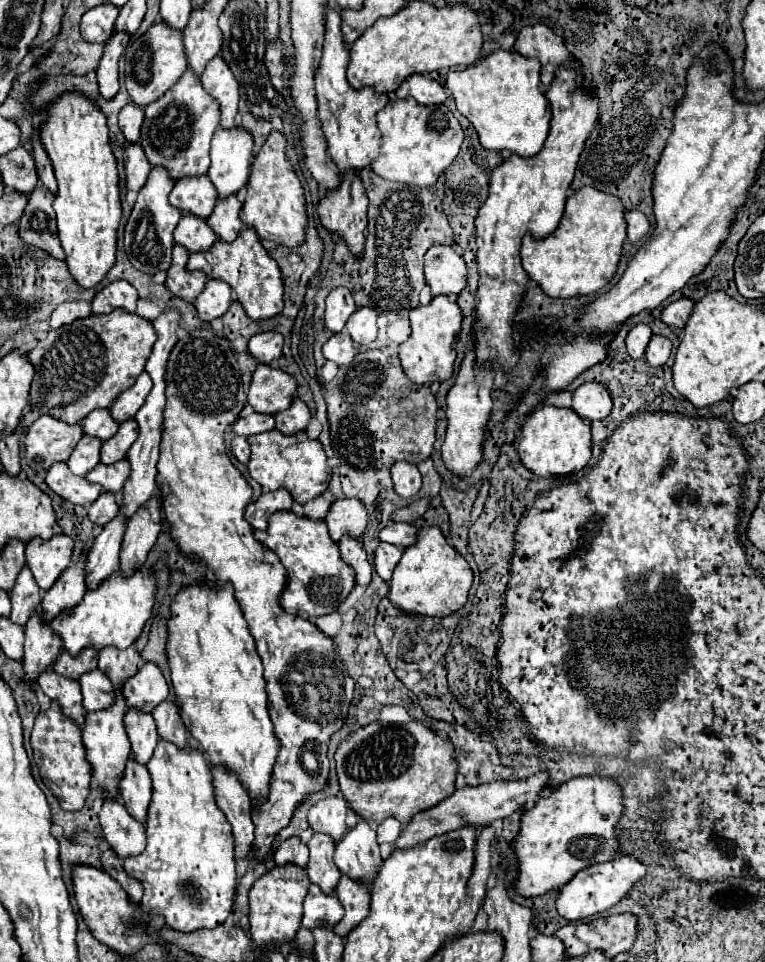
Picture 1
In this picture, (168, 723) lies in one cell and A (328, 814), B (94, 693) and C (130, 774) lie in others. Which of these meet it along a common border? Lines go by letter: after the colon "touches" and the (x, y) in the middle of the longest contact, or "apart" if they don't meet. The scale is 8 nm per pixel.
A: apart
B: apart
C: apart

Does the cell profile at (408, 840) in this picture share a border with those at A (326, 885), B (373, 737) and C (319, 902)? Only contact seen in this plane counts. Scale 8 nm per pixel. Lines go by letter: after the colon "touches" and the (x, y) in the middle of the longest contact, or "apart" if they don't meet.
A: apart
B: touches (429, 808)
C: apart

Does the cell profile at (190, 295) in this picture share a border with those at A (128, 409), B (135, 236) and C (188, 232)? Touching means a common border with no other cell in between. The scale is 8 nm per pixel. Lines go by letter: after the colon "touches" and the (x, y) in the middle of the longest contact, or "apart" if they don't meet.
A: apart
B: touches (171, 257)
C: touches (183, 247)

